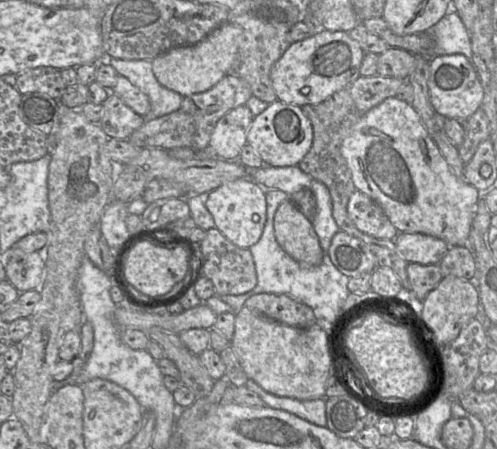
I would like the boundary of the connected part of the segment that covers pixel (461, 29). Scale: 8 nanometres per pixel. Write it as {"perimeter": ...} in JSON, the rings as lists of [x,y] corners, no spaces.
{"perimeter":[[[456,11],[447,13],[428,32],[435,42],[435,56],[463,54],[469,60],[472,59],[469,31]]]}

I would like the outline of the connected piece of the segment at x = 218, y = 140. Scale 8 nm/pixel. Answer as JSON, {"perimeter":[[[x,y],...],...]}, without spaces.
{"perimeter":[[[246,105],[232,109],[216,123],[209,147],[218,158],[238,160],[242,148],[247,144],[247,132],[254,116]]]}

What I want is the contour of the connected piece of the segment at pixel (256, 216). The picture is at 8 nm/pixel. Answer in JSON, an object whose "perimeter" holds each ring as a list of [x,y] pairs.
{"perimeter":[[[245,177],[224,183],[205,196],[205,205],[213,216],[215,227],[236,246],[249,249],[261,238],[267,203],[265,189],[254,180]]]}

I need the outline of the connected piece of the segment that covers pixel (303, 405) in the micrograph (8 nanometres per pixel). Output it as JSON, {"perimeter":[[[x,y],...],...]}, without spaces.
{"perimeter":[[[248,379],[245,386],[257,393],[268,407],[287,411],[320,427],[327,426],[325,398],[301,400],[276,396],[252,379]]]}

